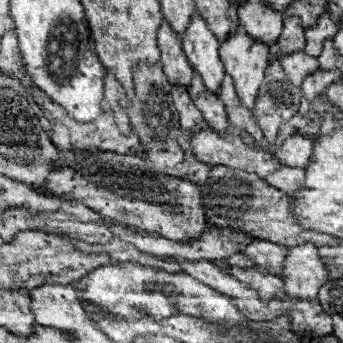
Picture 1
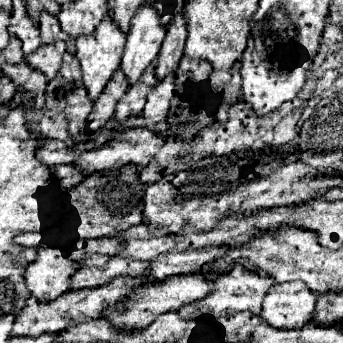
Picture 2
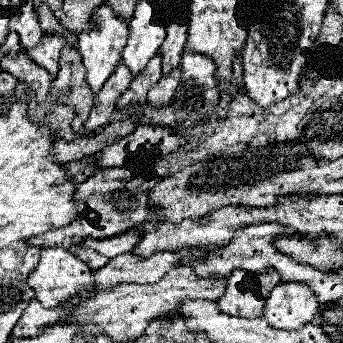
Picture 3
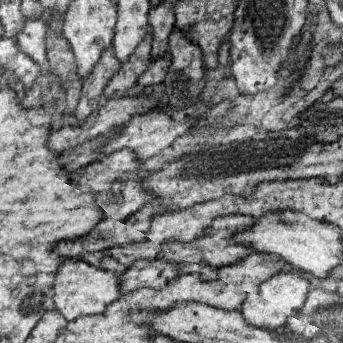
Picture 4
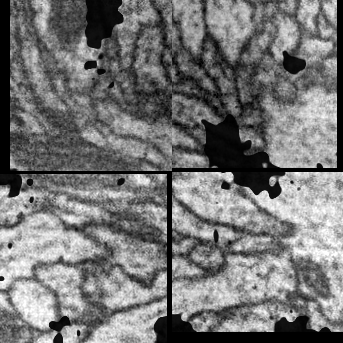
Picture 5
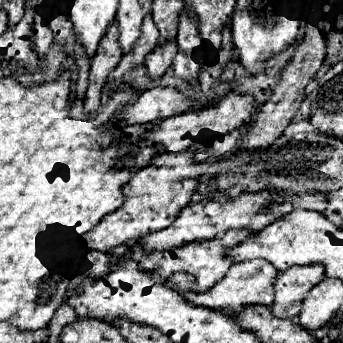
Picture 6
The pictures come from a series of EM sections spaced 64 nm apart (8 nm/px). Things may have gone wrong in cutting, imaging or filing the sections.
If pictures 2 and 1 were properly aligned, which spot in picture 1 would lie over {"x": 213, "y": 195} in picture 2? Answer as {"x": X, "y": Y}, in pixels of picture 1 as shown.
{"x": 129, "y": 195}

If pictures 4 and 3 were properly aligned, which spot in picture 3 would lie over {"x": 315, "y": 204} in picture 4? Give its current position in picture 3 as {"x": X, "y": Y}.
{"x": 330, "y": 211}

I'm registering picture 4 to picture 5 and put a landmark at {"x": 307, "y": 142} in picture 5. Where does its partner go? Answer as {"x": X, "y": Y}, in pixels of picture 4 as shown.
{"x": 13, "y": 139}

